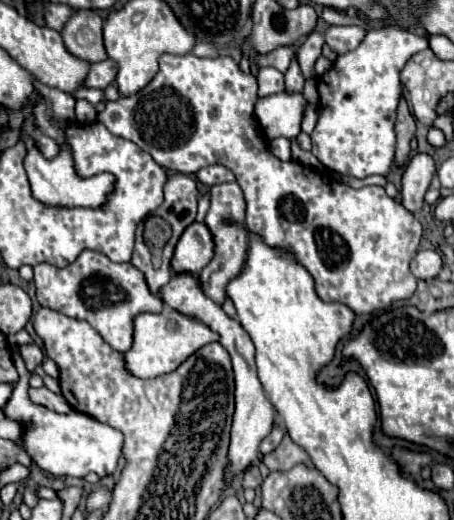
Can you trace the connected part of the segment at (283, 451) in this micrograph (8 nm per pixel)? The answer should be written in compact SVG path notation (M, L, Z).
M289 434L283 436L281 444L267 456L263 456L263 464L269 468L269 470L291 470L293 466L297 464L307 464L309 462L309 454L297 446Z

